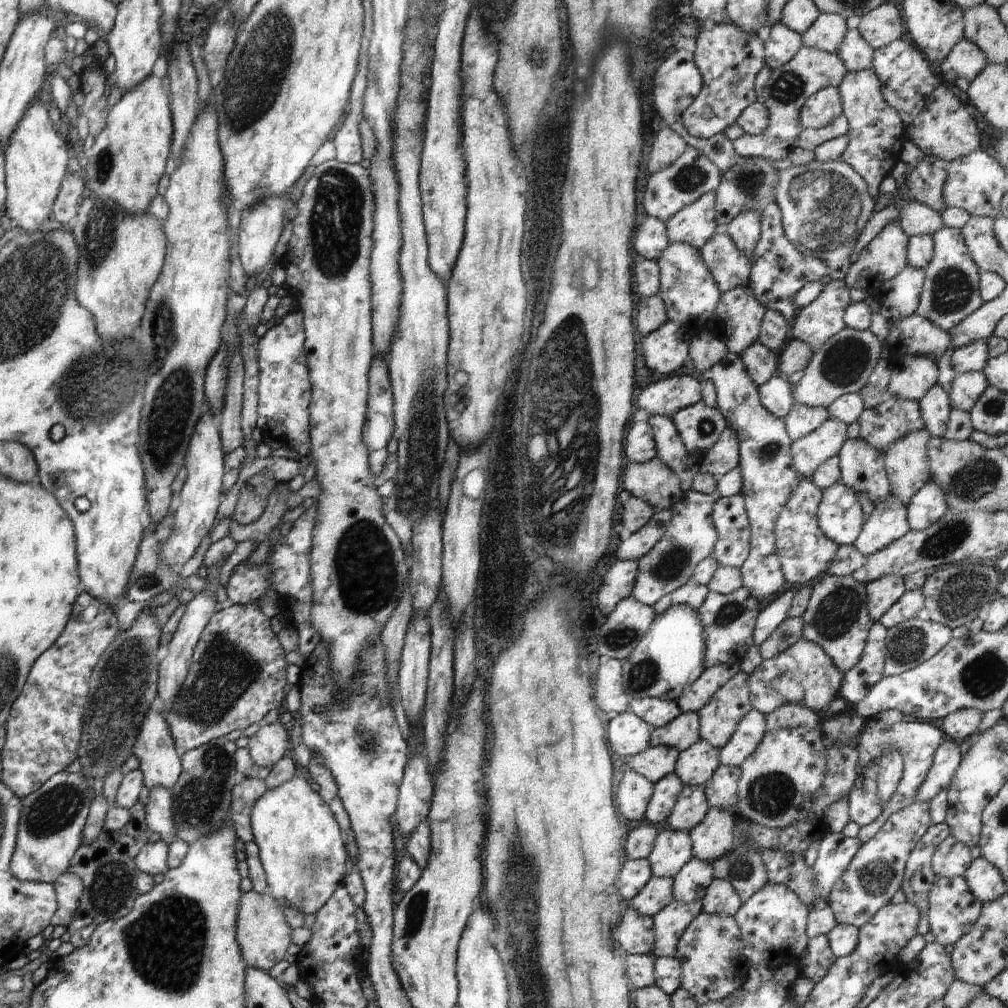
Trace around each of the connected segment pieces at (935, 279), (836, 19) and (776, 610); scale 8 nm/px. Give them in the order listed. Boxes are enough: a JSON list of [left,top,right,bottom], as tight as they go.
[[916,226,983,332],[801,13,847,54],[753,587,797,646]]

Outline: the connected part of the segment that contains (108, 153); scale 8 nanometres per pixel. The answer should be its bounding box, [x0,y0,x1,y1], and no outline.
[84,74,174,214]

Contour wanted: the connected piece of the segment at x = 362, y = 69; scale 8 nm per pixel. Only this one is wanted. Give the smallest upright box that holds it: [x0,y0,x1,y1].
[332,9,374,164]

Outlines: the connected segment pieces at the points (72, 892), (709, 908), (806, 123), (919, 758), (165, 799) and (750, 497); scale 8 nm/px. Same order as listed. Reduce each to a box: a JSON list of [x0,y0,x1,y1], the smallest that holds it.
[[10,771,92,928],[701,879,743,917],[800,87,843,129],[856,719,946,844],[144,786,176,841],[709,351,800,602]]

